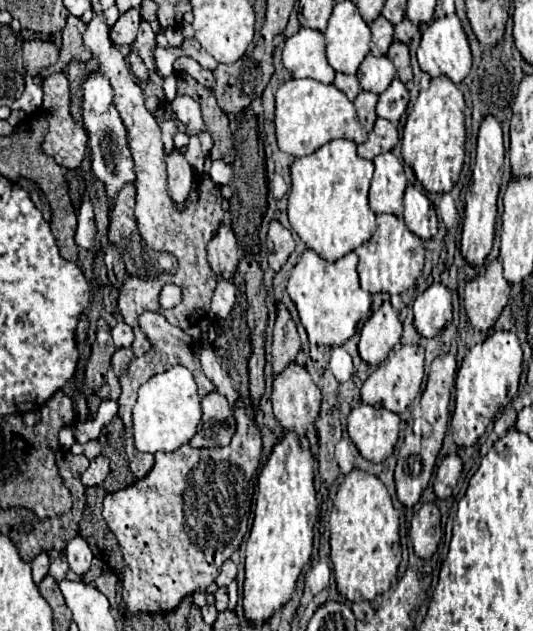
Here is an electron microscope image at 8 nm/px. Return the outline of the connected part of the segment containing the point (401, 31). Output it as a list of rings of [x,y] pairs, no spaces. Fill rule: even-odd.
[[[404,18],[400,24],[394,26],[394,38],[396,38],[398,42],[404,42],[404,44],[410,44],[412,38],[418,36],[418,32],[420,32],[418,26],[414,26],[408,18]]]

